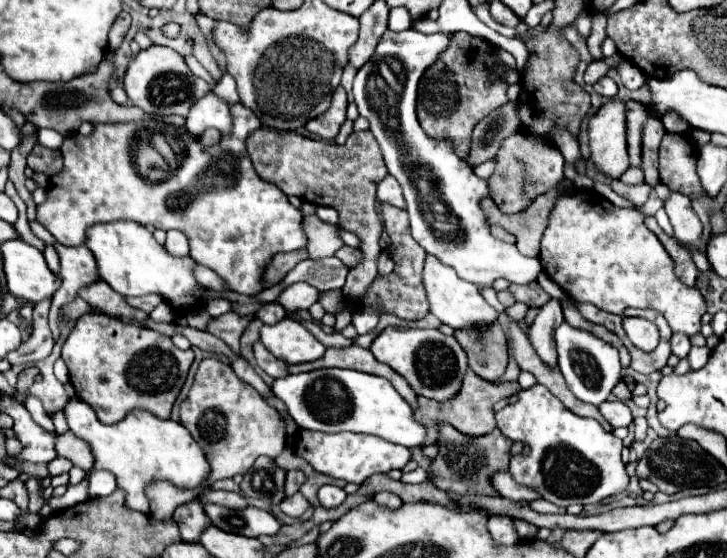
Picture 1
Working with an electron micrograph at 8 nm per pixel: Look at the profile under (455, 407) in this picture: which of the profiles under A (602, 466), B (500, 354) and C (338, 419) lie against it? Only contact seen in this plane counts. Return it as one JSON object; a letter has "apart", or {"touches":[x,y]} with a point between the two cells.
{"A":{"touches":[494,417]},"B":{"touches":[482,377]},"C":{"touches":[424,429]}}

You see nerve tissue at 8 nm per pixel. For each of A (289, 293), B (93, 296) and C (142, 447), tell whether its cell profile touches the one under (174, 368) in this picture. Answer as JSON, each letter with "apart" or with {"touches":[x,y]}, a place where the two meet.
{"A":"apart","B":{"touches":[107,313]},"C":{"touches":[123,417]}}

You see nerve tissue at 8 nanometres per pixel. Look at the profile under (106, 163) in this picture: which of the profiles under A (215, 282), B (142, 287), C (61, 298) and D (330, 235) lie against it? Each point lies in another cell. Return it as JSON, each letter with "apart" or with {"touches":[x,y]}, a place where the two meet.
{"A":{"touches":[215,272]},"B":{"touches":[112,221]},"C":{"touches":[69,245]},"D":{"touches":[303,231]}}

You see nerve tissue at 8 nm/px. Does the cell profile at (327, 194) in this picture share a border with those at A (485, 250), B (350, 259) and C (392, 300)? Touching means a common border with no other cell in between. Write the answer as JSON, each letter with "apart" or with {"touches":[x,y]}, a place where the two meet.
{"A":{"touches":[380,149]},"B":{"touches":[360,260]},"C":{"touches":[365,291]}}

